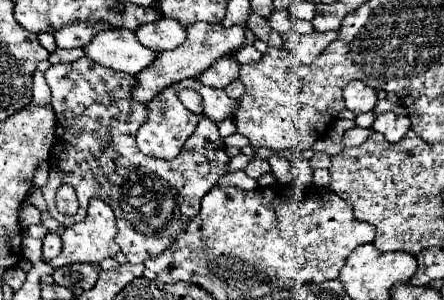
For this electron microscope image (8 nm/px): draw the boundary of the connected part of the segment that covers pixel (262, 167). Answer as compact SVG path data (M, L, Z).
M252 159L252 161L246 165L244 173L246 173L248 177L254 177L254 179L258 179L260 175L264 175L264 173L270 173L270 165L268 165L268 161L264 161L264 159Z

